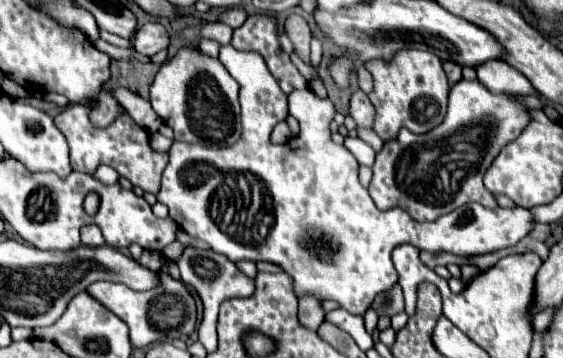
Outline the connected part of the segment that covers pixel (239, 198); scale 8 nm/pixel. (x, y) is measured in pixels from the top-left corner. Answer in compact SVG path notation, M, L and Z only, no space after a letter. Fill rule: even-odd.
M222 46L220 48L220 62L226 66L226 70L230 72L230 76L240 84L240 123L242 124L242 144L240 142L236 142L234 146L230 146L230 148L222 148L222 150L212 150L212 148L204 148L204 146L200 146L200 144L188 144L188 142L174 142L172 144L172 148L168 150L168 154L170 154L170 162L168 162L168 166L166 166L166 170L164 170L164 174L162 174L162 188L160 188L160 192L158 192L158 202L162 202L162 204L166 204L168 206L168 210L170 210L170 218L186 232L186 234L190 234L192 238L196 238L196 240L202 240L202 242L206 242L214 252L220 252L220 254L224 254L228 260L232 260L232 262L238 262L238 260L252 260L252 262L258 262L258 260L266 260L266 262L272 262L272 264L276 264L276 266L280 266L288 276L292 276L292 286L294 286L294 292L296 292L296 296L300 298L300 296L314 296L314 298L318 298L318 300L334 300L334 302L338 302L340 304L340 308L344 308L344 310L348 310L350 314L364 314L366 312L366 308L370 306L370 302L374 300L374 296L378 294L378 292L384 292L386 288L392 288L394 284L396 284L396 268L394 268L394 264L392 264L392 250L396 248L396 246L400 246L400 244L412 244L412 246L416 246L418 250L428 250L428 252L434 252L434 254L438 254L438 252L450 252L450 254L458 254L458 256L482 256L482 254L492 254L492 252L498 252L498 250L502 250L502 248L508 248L508 246L514 246L518 240L522 240L528 232L530 232L530 228L532 228L532 216L530 216L530 210L526 210L526 208L502 208L496 207L495 209L485 208L484 206L480 206L480 204L466 204L466 206L462 206L462 208L458 208L458 210L454 210L454 212L450 212L450 214L444 214L444 216L440 216L438 220L434 220L434 222L416 222L414 218L410 218L406 212L402 212L402 208L392 208L392 210L386 210L386 212L382 212L382 210L378 210L376 208L376 204L374 204L374 200L372 200L372 196L370 196L370 192L360 184L360 178L358 178L358 160L342 146L342 144L336 144L336 142L332 142L332 132L330 132L330 122L334 120L334 116L336 116L336 106L334 106L334 102L330 100L330 98L318 98L312 90L304 89L304 90L296 90L291 92L288 96L282 92L282 88L278 88L278 82L274 80L274 76L270 76L270 70L266 68L266 62L262 60L262 56L258 56L256 52L242 52L242 50L236 50L234 46ZM291 114L294 118L298 118L298 122L300 122L300 133L298 136L290 139L288 142L284 144L272 144L270 142L270 134L272 132L272 127L274 127L277 123L286 119L286 116ZM242 152L244 152L244 172L250 172L250 176L254 178L254 192L252 192L252 184L248 184L248 180L246 180L246 186L244 186L244 182L242 182ZM306 240L310 240L310 242L318 242L318 244L322 244L322 252L314 252L314 248L310 248L310 242L306 242Z

